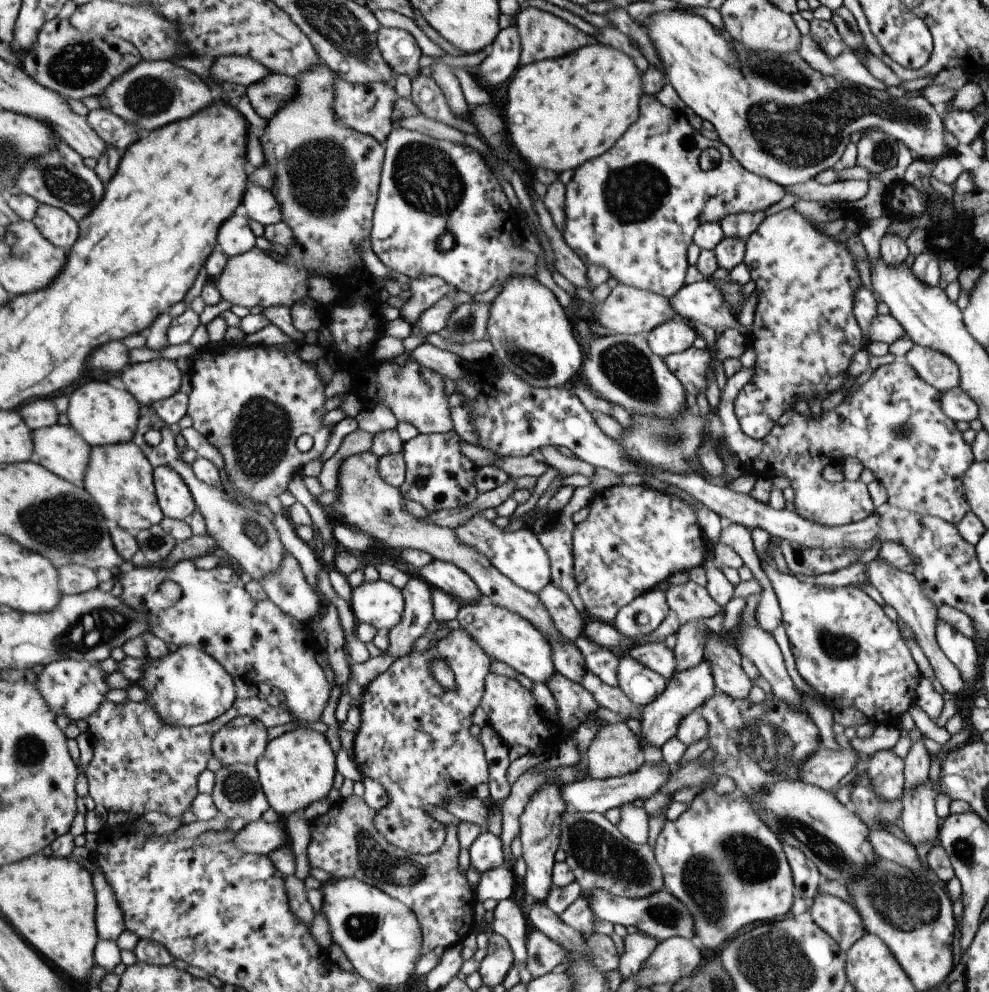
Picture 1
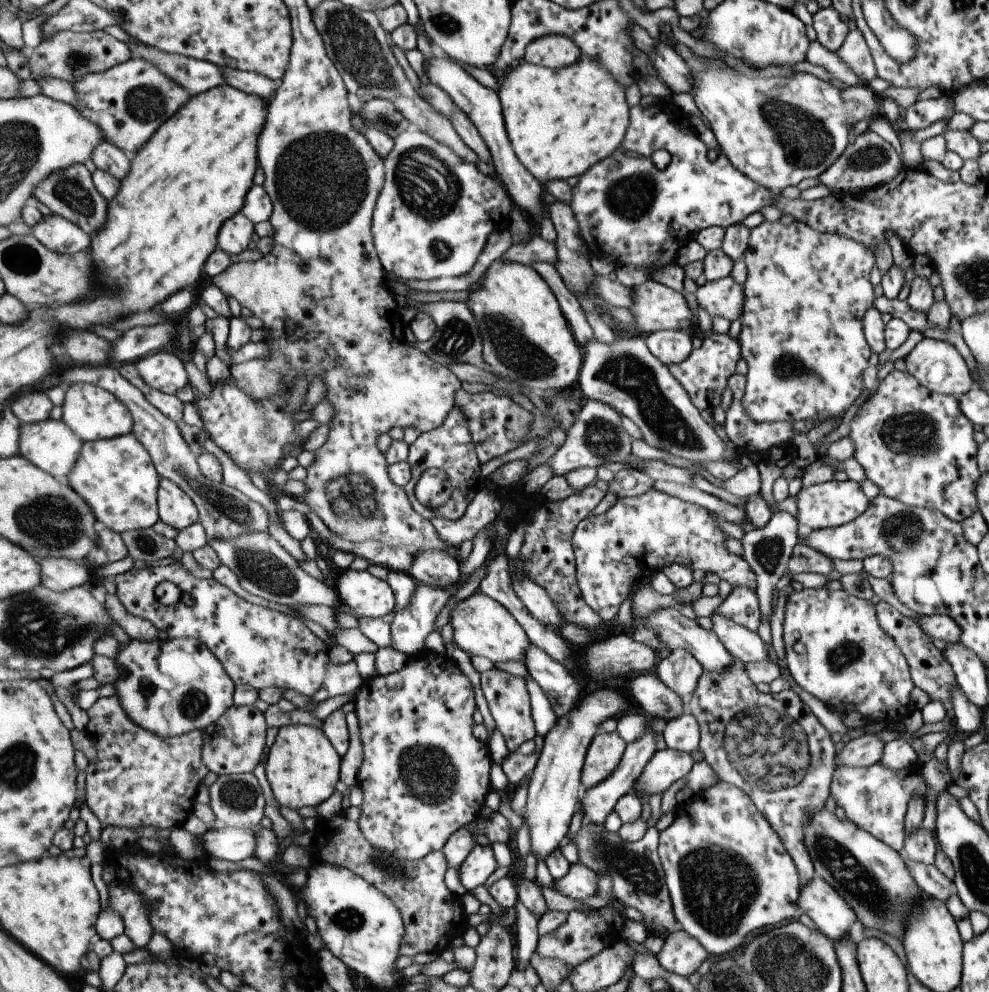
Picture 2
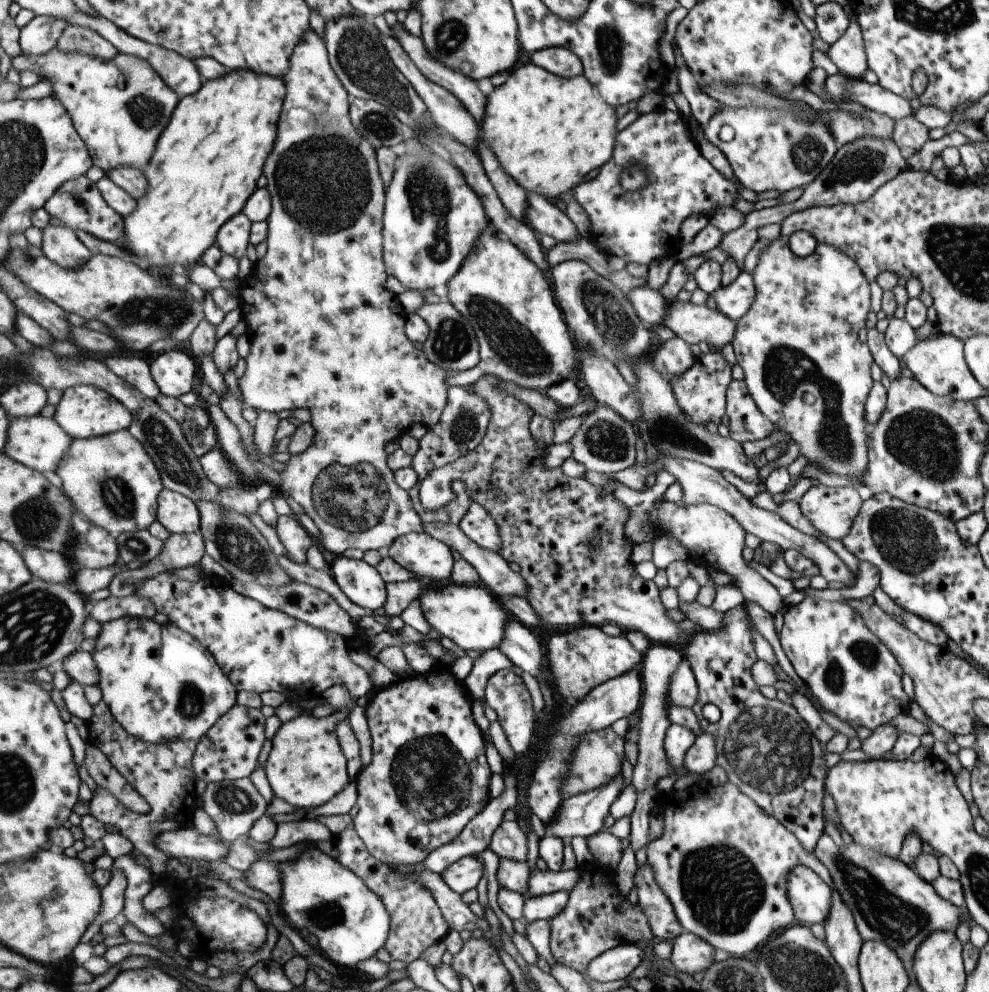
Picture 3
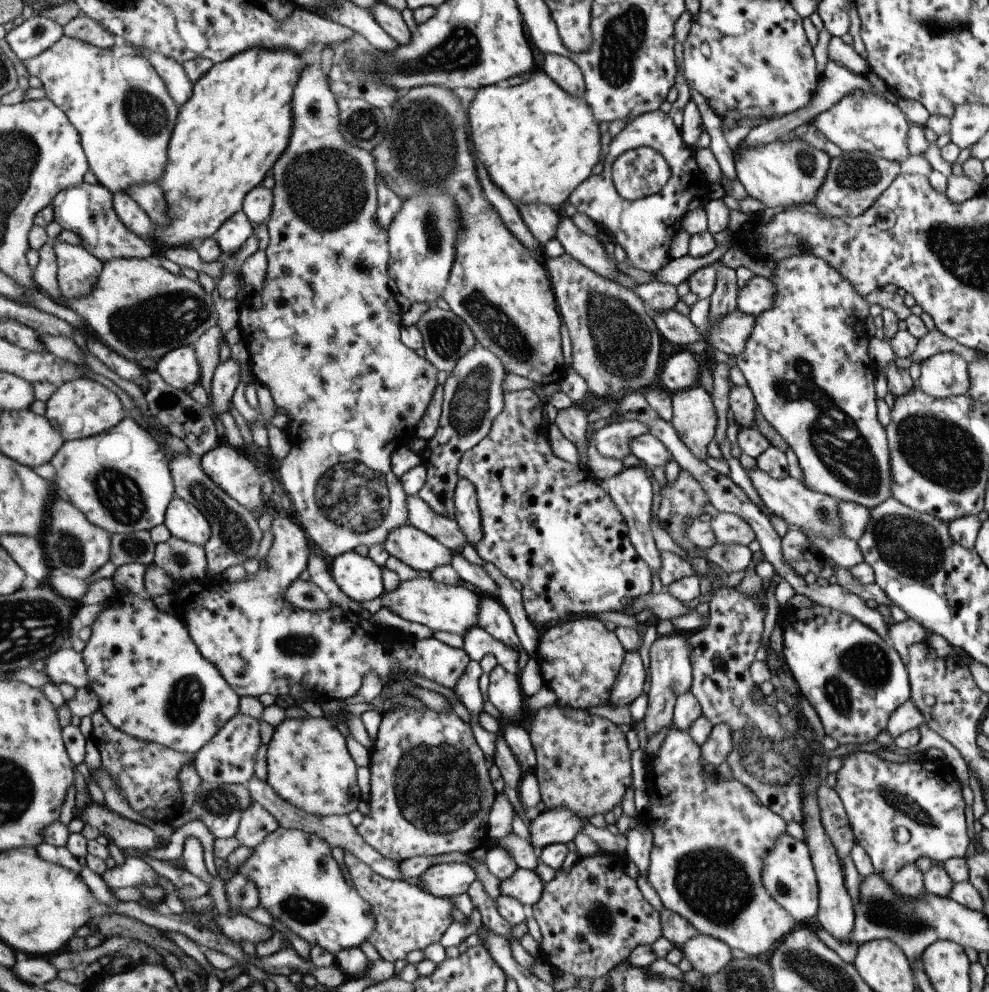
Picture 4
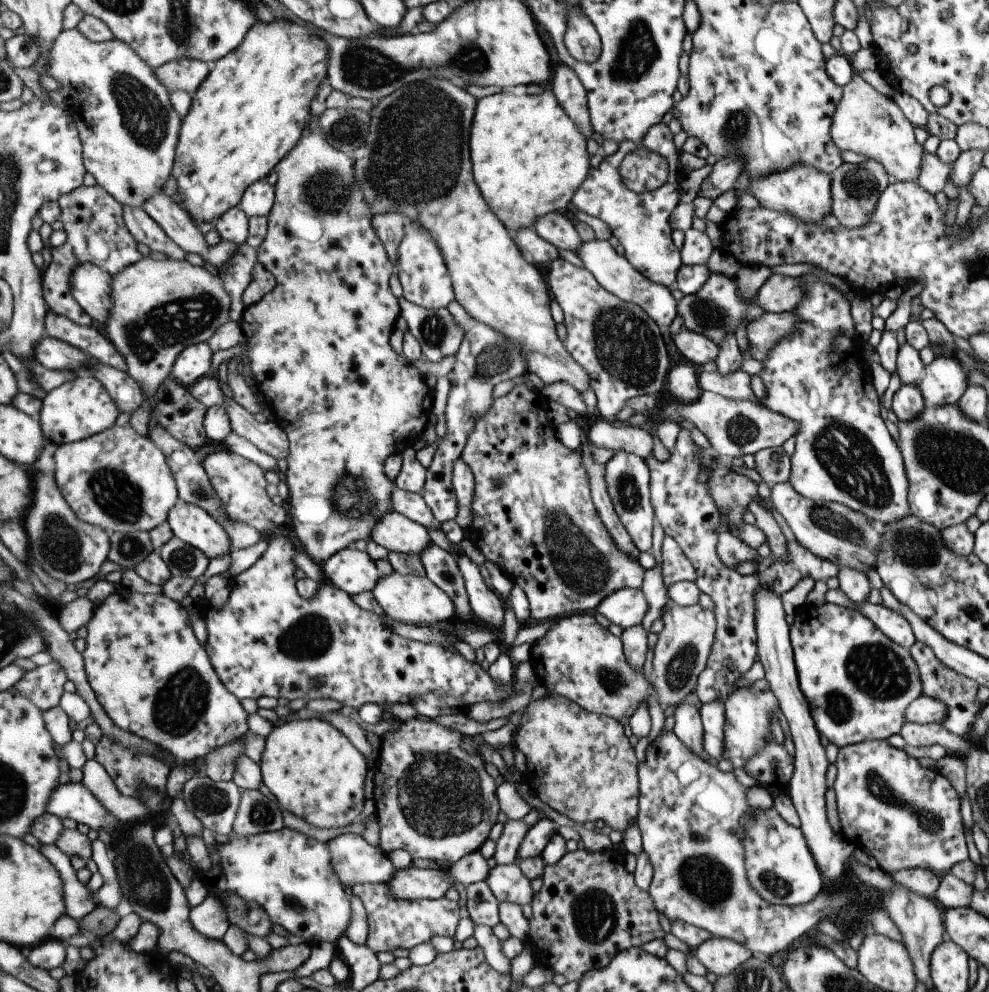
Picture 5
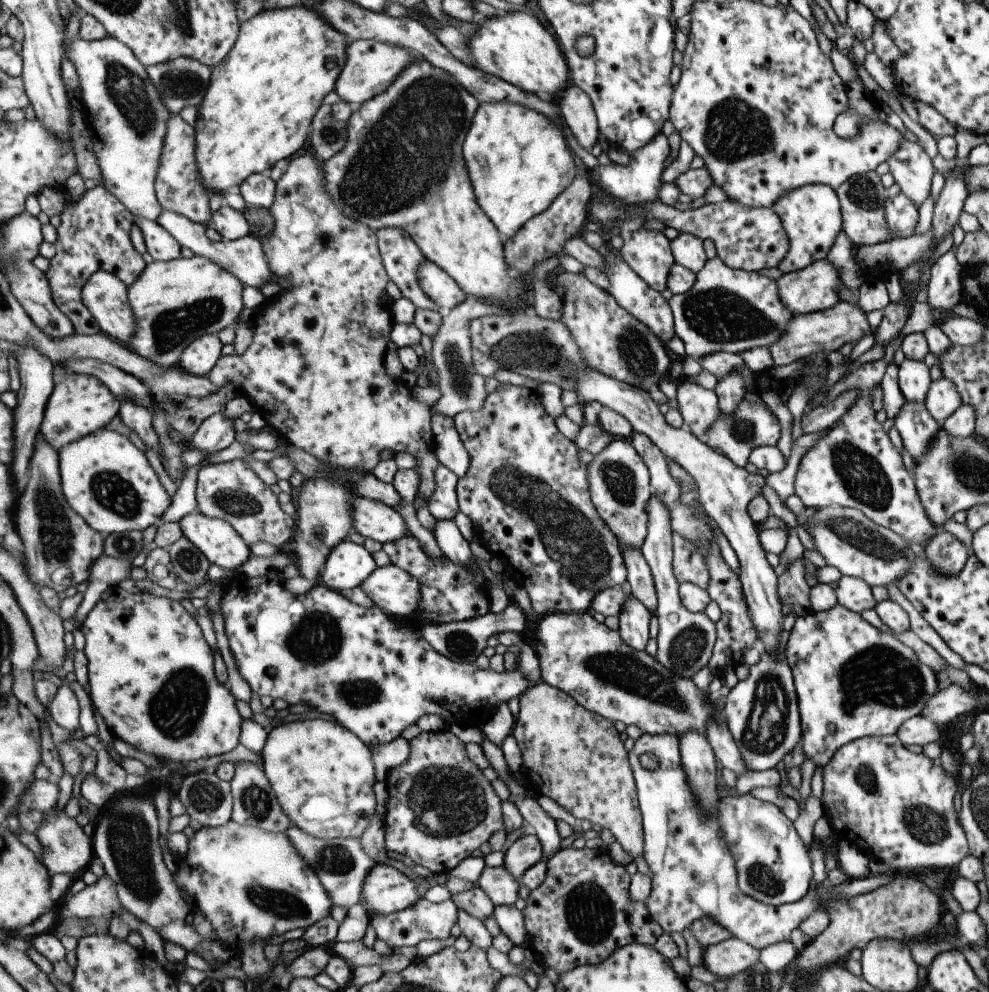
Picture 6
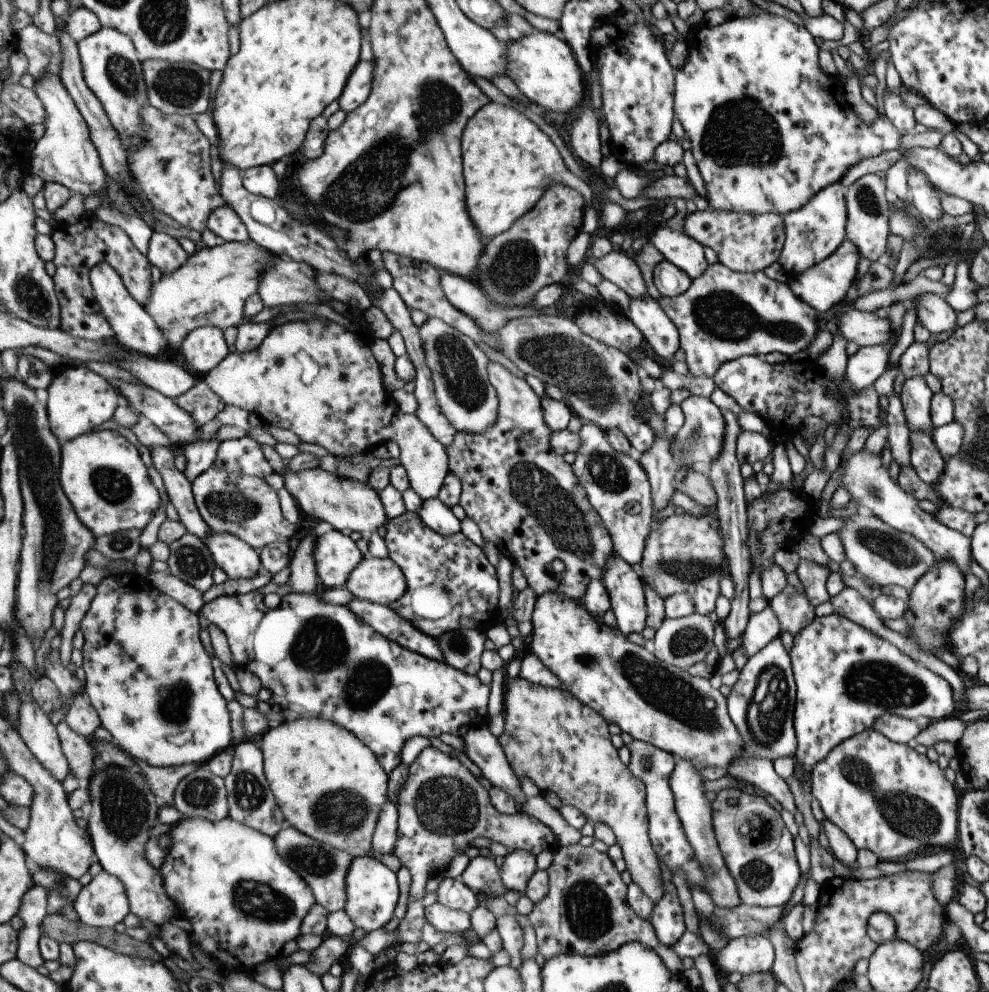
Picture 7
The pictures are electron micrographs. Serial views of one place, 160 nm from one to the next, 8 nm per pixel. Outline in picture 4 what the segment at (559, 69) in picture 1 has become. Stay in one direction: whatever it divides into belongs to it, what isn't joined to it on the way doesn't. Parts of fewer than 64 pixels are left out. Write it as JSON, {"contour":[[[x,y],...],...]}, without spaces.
{"contour":[[[543,69],[537,70],[520,85],[501,88],[497,85],[489,85],[477,90],[476,97],[469,105],[470,132],[476,147],[476,156],[481,163],[484,163],[491,180],[501,188],[501,190],[517,205],[551,205],[560,209],[565,202],[570,200],[570,196],[578,190],[579,185],[585,182],[585,178],[591,174],[591,168],[599,160],[599,128],[595,124],[595,116],[591,112],[590,105],[585,97],[574,97],[571,93],[565,92],[561,85],[558,85]]]}

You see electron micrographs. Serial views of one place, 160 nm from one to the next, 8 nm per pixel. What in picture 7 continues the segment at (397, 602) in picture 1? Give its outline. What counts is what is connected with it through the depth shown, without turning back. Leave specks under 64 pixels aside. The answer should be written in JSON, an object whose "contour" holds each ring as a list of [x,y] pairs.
{"contour":[[[339,529],[319,535],[314,550],[314,557],[318,566],[318,577],[327,588],[341,588],[346,586],[350,574],[357,568],[358,564],[366,557],[359,545],[351,536],[346,536]]]}

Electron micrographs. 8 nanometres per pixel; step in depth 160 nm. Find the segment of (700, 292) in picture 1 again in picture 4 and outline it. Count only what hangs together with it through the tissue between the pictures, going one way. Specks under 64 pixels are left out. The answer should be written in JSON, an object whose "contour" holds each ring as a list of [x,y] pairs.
{"contour":[[[755,275],[743,289],[738,290],[736,308],[748,315],[758,315],[772,305],[773,299],[772,280]]]}

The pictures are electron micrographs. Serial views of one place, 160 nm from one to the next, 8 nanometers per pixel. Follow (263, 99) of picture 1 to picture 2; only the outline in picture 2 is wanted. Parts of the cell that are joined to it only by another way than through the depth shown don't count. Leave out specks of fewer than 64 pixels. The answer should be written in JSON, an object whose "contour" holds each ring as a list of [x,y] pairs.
{"contour":[[[224,67],[222,75],[229,85],[237,87],[247,94],[262,96],[268,102],[270,102],[271,94],[276,93],[275,82],[261,73]]]}

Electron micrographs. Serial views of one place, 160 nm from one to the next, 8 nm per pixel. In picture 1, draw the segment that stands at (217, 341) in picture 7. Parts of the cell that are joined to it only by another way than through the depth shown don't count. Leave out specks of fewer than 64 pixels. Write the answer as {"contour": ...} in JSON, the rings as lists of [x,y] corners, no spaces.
{"contour":[[[159,359],[129,366],[122,372],[118,384],[127,389],[141,405],[152,406],[154,402],[177,394],[181,390],[182,381],[186,378],[185,374],[179,370],[179,366],[175,364],[175,359]]]}

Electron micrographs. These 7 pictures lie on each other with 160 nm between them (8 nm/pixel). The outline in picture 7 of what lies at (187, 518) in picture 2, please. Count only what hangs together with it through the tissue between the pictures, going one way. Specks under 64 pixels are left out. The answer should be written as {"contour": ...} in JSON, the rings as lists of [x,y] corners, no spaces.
{"contour":[[[214,531],[205,541],[210,546],[216,566],[222,569],[228,578],[253,578],[263,567],[260,552],[237,535]]]}

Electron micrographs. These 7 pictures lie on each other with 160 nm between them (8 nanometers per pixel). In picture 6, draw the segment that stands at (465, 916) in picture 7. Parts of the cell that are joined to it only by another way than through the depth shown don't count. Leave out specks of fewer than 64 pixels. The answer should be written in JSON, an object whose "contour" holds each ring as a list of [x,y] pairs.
{"contour":[[[421,899],[415,906],[404,911],[399,911],[390,915],[376,915],[371,919],[378,938],[384,940],[393,949],[399,950],[401,947],[415,947],[421,940],[445,940],[451,936],[453,926],[458,924],[458,906],[453,899],[442,903],[433,903],[429,900]]]}

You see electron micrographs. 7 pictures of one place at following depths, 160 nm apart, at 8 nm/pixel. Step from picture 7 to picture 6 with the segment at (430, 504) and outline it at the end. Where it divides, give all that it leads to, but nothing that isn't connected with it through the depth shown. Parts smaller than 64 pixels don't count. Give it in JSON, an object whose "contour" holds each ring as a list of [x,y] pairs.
{"contour":[[[438,520],[434,535],[444,556],[460,565],[470,565],[474,558],[471,544],[455,524],[455,520]]]}

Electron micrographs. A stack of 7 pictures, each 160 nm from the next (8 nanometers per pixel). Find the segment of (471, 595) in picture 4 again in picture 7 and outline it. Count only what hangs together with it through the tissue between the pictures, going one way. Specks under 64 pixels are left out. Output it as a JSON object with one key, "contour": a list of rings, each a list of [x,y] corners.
{"contour":[[[368,555],[350,574],[345,588],[357,598],[391,606],[407,592],[407,580],[391,557]]]}

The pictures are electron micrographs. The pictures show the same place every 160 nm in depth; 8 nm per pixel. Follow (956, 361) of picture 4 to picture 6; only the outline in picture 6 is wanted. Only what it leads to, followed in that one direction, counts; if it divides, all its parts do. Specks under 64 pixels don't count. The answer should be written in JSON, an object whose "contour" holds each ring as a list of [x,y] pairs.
{"contour":[[[943,376],[936,381],[930,382],[925,400],[922,403],[931,418],[939,426],[962,404],[959,393],[955,390],[953,383]]]}

